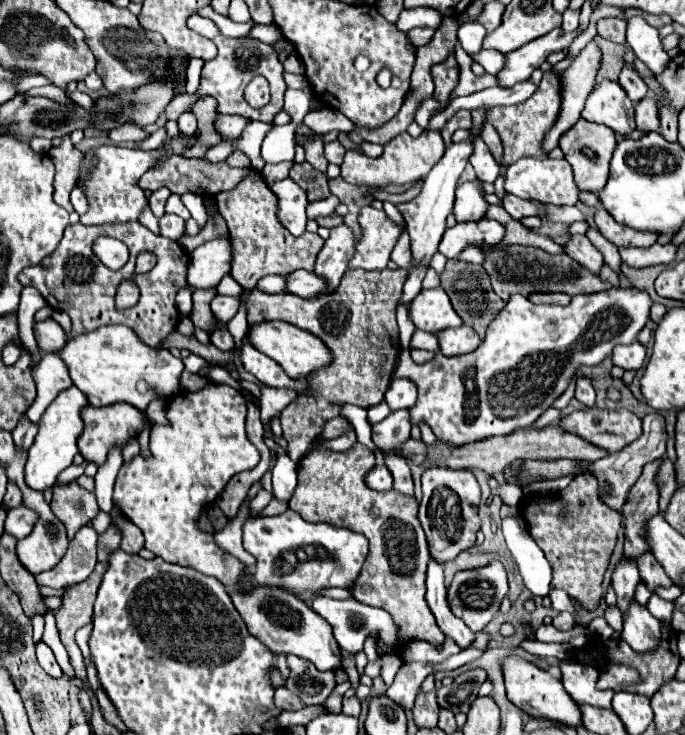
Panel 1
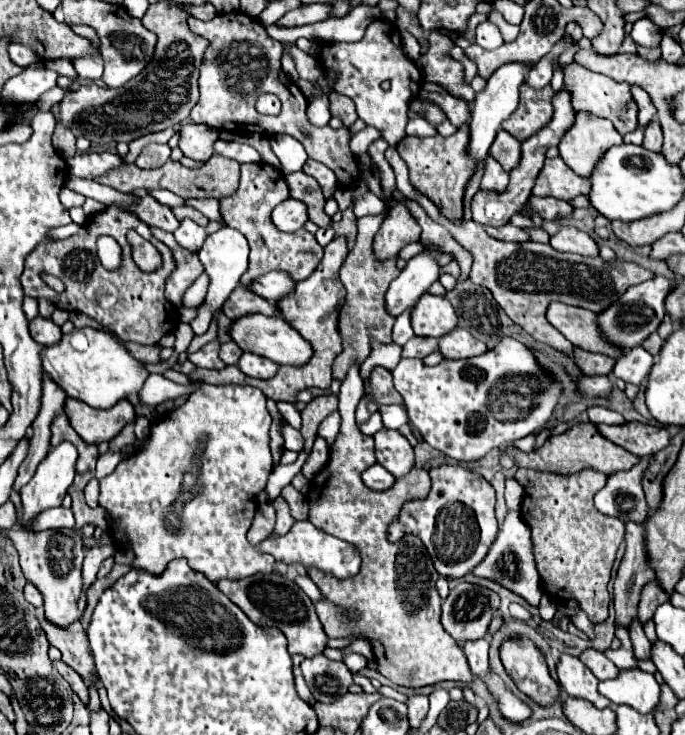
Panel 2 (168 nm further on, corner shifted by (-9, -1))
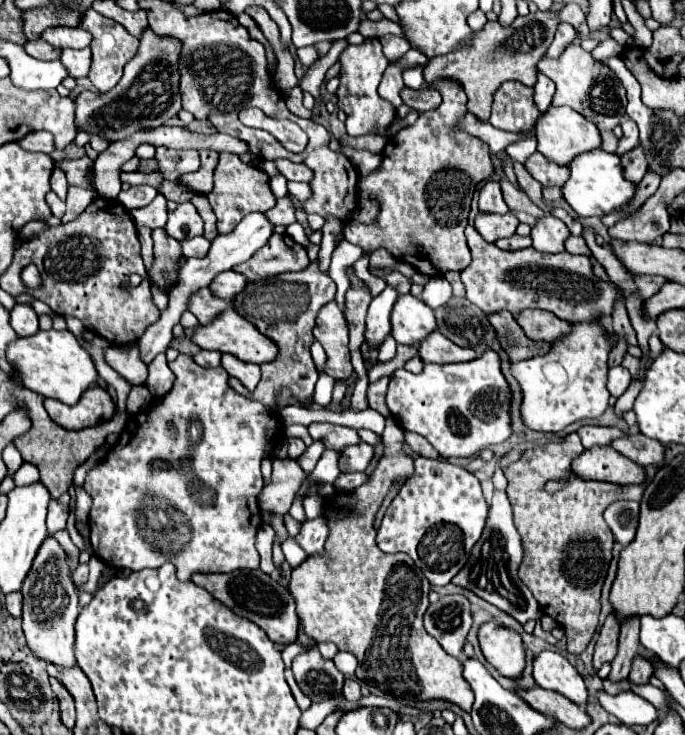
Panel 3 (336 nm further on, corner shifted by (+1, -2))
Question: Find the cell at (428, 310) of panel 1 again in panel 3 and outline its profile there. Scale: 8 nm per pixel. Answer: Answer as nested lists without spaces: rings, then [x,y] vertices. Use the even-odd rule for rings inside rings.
[[[412,294],[398,296],[392,308],[390,324],[390,334],[398,344],[418,344],[436,330],[434,310]]]

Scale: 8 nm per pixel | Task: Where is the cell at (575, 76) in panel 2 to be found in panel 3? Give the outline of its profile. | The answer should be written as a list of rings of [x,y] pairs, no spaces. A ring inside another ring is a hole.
[[[572,42],[558,58],[542,58],[538,62],[538,72],[548,76],[556,84],[556,94],[552,98],[552,106],[570,106],[580,112],[588,122],[592,122],[598,130],[612,130],[626,116],[626,90],[622,82],[612,74],[612,70],[596,60],[590,52],[582,50],[578,42]]]

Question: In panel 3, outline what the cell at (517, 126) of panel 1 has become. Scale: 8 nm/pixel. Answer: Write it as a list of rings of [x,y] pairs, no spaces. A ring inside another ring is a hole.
[[[504,82],[494,94],[490,124],[504,132],[530,132],[540,116],[532,94],[534,90],[522,86],[520,82]]]

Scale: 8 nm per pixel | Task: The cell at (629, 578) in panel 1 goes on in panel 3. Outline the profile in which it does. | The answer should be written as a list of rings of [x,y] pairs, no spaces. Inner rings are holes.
[[[636,656],[634,662],[632,662],[632,670],[630,670],[628,680],[632,684],[648,684],[650,678],[652,678],[652,674],[654,674],[654,668],[650,666],[650,662],[644,660],[644,658],[640,658],[640,656]]]

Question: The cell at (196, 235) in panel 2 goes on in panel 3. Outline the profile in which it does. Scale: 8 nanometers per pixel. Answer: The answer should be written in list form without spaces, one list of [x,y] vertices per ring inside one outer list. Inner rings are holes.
[[[196,236],[196,238],[188,238],[182,242],[182,252],[186,258],[204,258],[208,254],[210,242],[204,236]]]

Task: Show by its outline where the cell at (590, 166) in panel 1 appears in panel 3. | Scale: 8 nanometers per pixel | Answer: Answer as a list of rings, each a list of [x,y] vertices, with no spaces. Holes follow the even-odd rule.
[[[550,106],[536,122],[536,140],[538,140],[538,152],[544,154],[546,158],[552,158],[556,164],[566,166],[574,156],[582,154],[582,152],[590,152],[594,148],[600,148],[600,132],[598,128],[584,120],[580,114],[576,114],[576,110],[568,108],[568,106]]]

